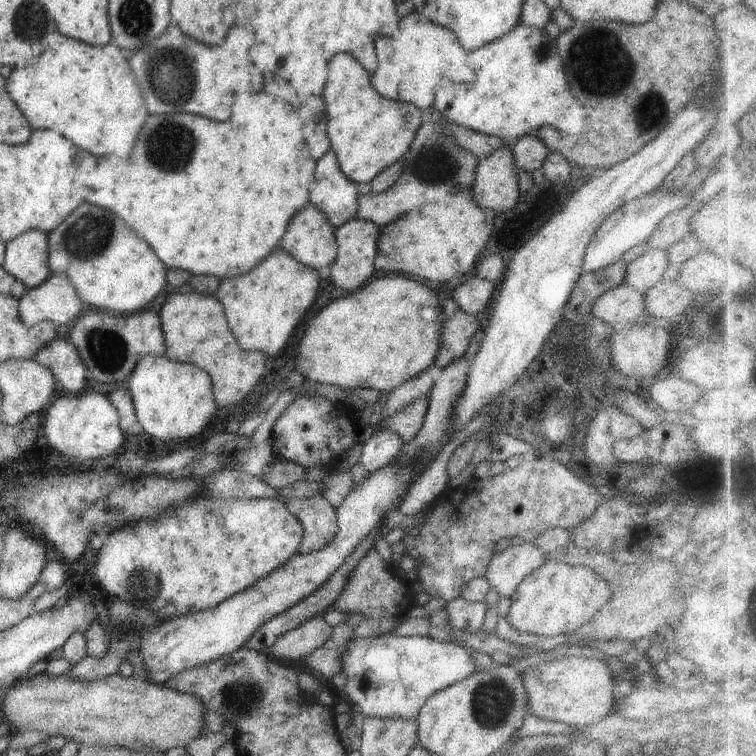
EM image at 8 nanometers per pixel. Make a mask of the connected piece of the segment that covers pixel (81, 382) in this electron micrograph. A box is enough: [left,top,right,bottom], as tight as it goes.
[33,339,88,395]

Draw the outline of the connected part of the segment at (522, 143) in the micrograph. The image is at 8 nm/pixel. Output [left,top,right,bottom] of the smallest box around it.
[510,132,550,173]

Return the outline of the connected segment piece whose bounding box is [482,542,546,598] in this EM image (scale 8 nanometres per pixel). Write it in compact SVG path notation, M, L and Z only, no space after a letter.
M528 542L523 545L510 545L502 551L494 550L482 577L489 582L490 588L494 588L502 598L511 598L512 593L516 594L517 584L546 562L545 554L544 551L537 549L532 543Z

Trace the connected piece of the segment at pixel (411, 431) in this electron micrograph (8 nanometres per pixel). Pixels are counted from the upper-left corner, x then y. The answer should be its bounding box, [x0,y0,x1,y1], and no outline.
[381,395,427,443]

